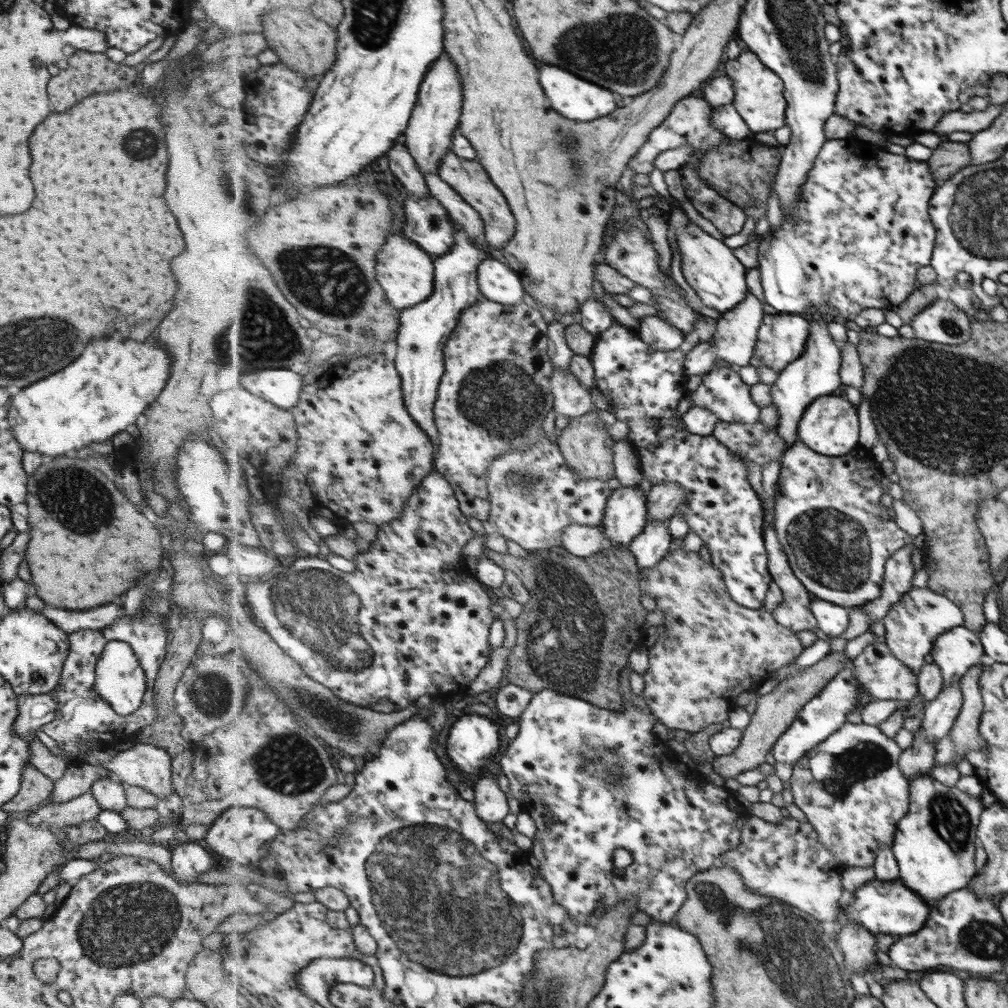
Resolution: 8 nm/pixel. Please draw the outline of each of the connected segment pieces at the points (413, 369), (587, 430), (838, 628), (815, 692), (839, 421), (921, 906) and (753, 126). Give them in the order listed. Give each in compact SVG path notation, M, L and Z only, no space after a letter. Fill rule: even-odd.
M457 224L456 242L453 249L444 257L436 259L436 290L430 300L417 304L415 307L402 311L401 320L402 328L396 340L394 354L397 359L397 367L400 368L401 375L404 377L404 390L406 392L407 407L410 409L412 416L426 429L427 433L439 448L440 429L436 422L435 406L439 399L439 390L443 383L443 376L447 374L447 356L445 348L451 336L459 328L462 322L464 311L474 306L484 294L479 283L479 268L485 260L488 260L488 253L495 253L493 250L484 251L476 246L478 241L470 235L462 224Z
M592 411L580 418L570 419L569 425L561 432L559 444L567 456L568 464L584 480L604 479L610 480L616 476L614 464L615 444L608 426L598 411Z
M816 598L812 604L814 614L818 617L821 629L829 637L843 637L851 625L851 610L844 606Z
M848 649L832 652L822 662L804 669L796 677L787 678L780 683L771 693L762 695L758 699L758 707L752 714L751 723L745 730L742 744L729 755L716 756L712 762L713 768L724 779L736 778L746 770L760 768L777 742L790 730L790 727L798 720L801 710L814 698L816 698L834 680L840 672L843 672L849 665L846 661Z
M826 395L808 407L800 425L800 438L816 452L828 456L846 456L861 446L862 428L859 407L840 395Z
M878 878L860 887L854 901L850 906L843 908L840 921L843 925L847 920L863 924L874 934L890 934L902 936L902 934L914 934L918 932L924 923L928 922L934 905L928 904L915 890L908 888L900 878L890 881L883 881Z
M748 51L738 59L727 60L722 71L734 79L737 93L734 103L752 131L756 134L762 131L776 132L788 125L789 102L785 81L754 52Z

